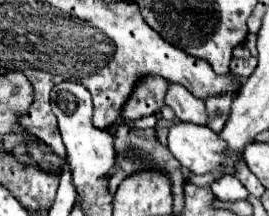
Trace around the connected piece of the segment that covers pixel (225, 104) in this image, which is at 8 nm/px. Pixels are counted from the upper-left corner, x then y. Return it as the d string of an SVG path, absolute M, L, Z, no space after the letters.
M233 94L214 96L206 100L206 112L208 112L208 128L214 132L222 132L228 116L230 116Z

